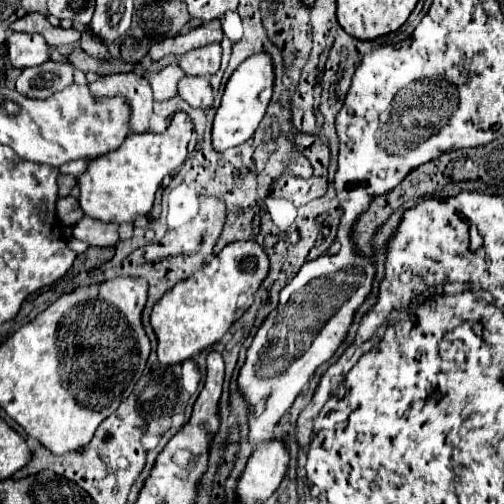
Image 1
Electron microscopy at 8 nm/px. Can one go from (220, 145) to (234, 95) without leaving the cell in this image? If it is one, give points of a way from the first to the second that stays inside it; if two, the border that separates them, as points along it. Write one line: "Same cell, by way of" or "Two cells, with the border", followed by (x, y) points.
Same cell, by way of (223, 135)

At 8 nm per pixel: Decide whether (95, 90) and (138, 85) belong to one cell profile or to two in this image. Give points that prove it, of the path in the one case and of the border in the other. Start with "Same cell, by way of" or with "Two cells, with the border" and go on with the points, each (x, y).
Same cell, by way of (137, 84)

